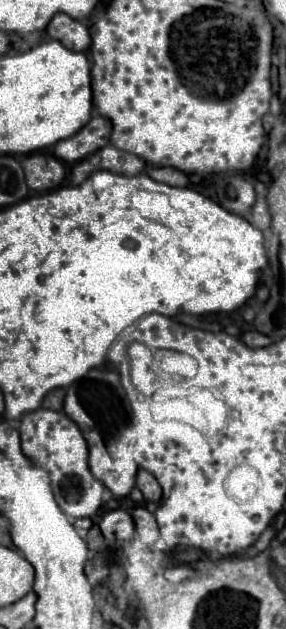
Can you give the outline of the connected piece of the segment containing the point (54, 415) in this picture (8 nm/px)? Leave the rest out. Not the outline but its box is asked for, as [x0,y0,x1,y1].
[19,409,105,517]

